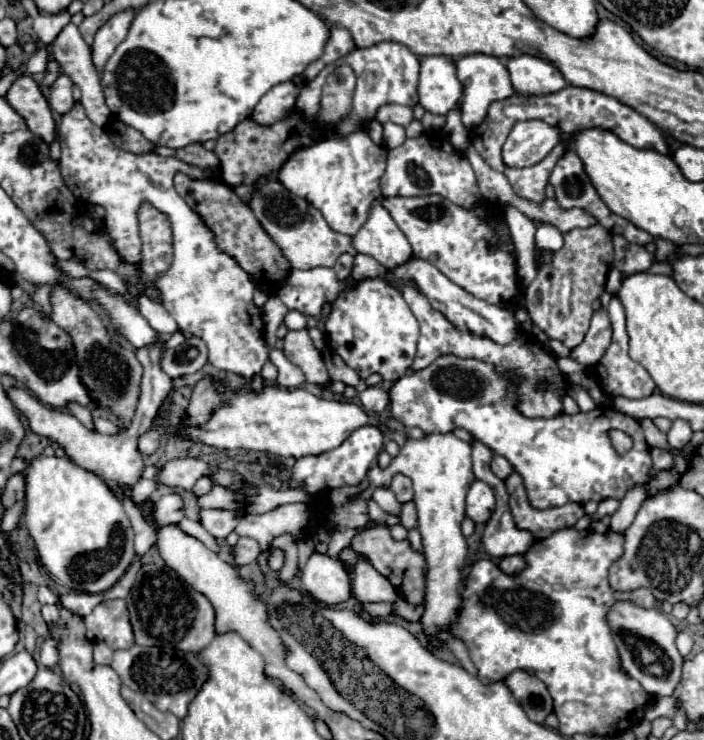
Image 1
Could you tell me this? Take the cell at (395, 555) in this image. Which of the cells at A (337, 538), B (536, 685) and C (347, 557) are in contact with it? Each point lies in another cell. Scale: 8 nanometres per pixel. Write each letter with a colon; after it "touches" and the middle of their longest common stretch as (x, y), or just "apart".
A: touches (353, 536)
B: apart
C: touches (353, 550)

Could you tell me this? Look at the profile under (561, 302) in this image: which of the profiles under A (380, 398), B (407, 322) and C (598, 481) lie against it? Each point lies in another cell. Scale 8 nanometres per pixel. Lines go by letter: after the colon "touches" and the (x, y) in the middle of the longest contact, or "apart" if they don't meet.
A: apart
B: apart
C: apart

